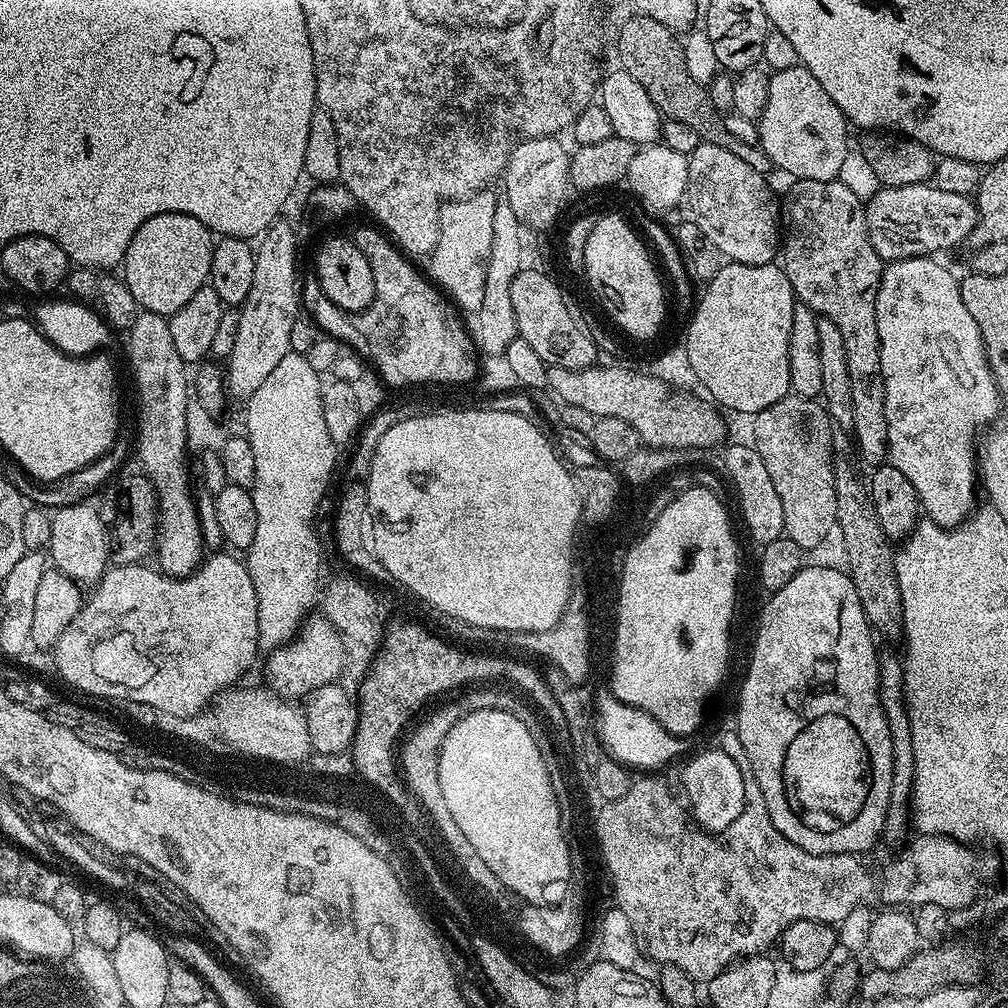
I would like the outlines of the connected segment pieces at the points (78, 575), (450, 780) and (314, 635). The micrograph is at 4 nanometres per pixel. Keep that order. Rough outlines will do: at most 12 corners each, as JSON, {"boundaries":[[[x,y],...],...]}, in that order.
{"boundaries":[[[57,507],[46,549],[81,586],[109,567],[110,529],[99,507]],[[465,712],[438,782],[529,905],[572,875],[544,764],[512,716]],[[305,619],[273,656],[280,696],[307,698],[337,683],[340,633]]]}

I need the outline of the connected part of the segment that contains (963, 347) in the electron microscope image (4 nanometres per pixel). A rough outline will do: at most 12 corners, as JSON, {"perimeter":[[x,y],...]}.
{"perimeter":[[932,256],[876,299],[888,460],[923,515],[977,507],[998,416],[978,322]]}

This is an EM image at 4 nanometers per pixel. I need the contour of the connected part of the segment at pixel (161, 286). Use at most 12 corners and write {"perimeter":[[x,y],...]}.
{"perimeter":[[198,218],[138,226],[123,287],[173,316],[209,283],[214,234]]}

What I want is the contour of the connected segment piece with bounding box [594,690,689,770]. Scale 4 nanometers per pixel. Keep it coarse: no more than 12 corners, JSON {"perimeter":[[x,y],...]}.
{"perimeter":[[611,690],[596,696],[601,749],[632,770],[660,770],[685,737]]}

